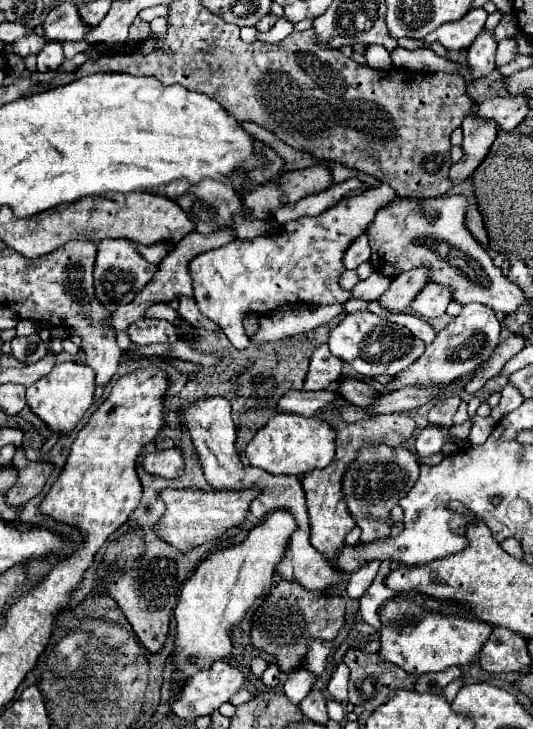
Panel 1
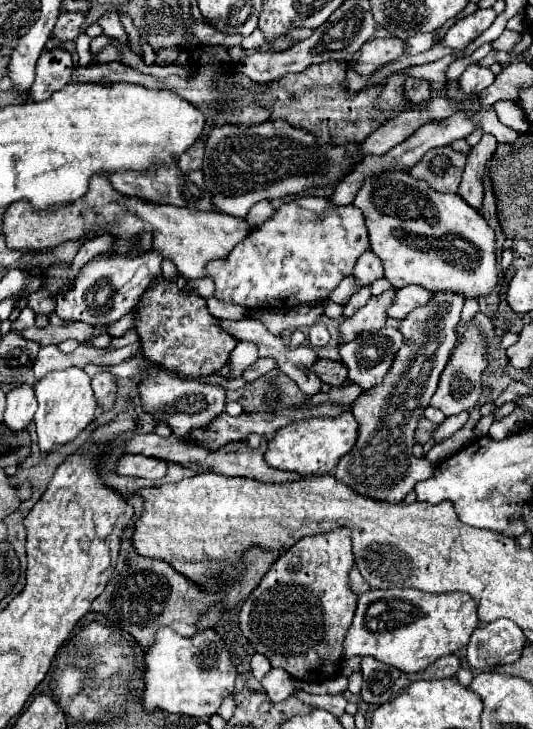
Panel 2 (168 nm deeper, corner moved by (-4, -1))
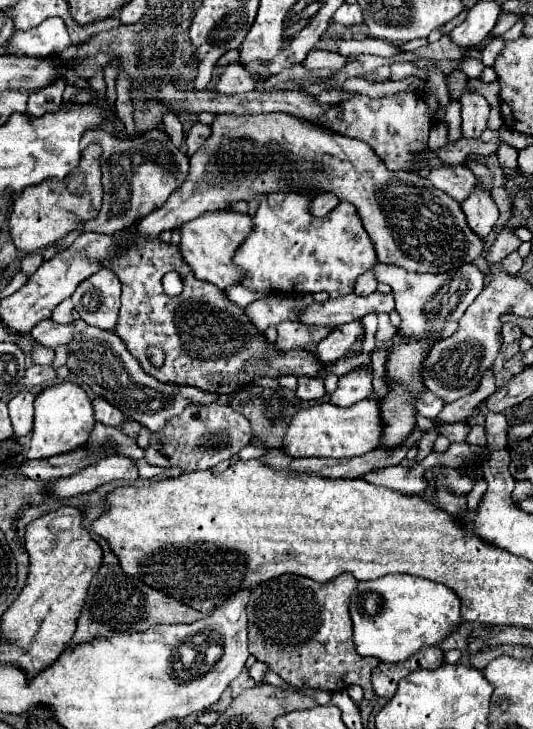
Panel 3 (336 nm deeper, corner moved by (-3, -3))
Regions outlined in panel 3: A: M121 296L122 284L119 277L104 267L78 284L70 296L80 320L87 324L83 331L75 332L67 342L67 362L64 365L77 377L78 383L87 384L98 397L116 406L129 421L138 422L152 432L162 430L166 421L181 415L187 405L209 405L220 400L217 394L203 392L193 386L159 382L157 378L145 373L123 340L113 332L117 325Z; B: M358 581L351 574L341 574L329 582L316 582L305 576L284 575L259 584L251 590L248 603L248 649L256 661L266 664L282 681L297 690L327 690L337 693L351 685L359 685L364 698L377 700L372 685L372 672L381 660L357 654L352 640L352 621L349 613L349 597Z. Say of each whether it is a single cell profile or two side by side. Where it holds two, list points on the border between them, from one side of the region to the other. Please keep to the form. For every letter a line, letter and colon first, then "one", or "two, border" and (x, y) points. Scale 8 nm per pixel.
A: two, border (87, 325), (90, 324), (112, 331)
B: one

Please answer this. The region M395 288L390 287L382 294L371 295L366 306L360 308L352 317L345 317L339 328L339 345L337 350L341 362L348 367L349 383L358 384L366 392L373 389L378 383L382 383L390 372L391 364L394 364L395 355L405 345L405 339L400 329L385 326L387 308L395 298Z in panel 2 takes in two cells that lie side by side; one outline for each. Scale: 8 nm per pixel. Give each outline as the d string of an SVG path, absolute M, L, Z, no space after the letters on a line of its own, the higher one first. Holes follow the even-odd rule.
M390 287L382 294L371 295L366 306L360 308L352 317L345 317L339 328L339 343L351 342L363 332L378 332L386 324L387 308L395 298L395 288Z
M384 325L378 332L363 332L351 342L339 343L337 350L341 362L348 367L349 383L358 384L366 392L384 381L387 372L390 372L391 364L394 364L395 355L403 345L405 339L401 330Z

